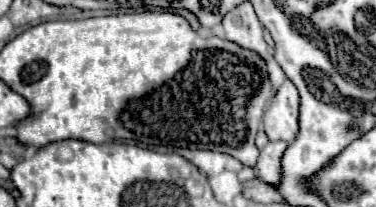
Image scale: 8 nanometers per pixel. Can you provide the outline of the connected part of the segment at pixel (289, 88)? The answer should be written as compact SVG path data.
M287 78L263 114L265 134L269 140L293 142L299 130L299 92Z

